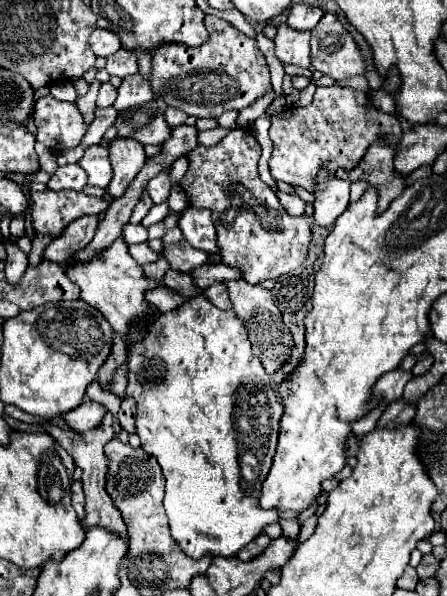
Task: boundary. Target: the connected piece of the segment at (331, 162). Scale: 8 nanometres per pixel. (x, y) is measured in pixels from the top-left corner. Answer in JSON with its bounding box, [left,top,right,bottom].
[270,84,402,192]

